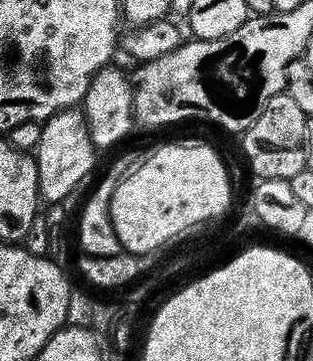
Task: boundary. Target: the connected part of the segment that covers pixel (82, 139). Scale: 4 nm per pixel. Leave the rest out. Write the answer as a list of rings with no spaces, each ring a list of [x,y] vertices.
[[[79,108],[58,110],[52,118],[42,123],[41,140],[33,155],[39,173],[39,197],[44,203],[63,202],[91,174],[95,166],[97,148],[87,131],[87,120]]]

